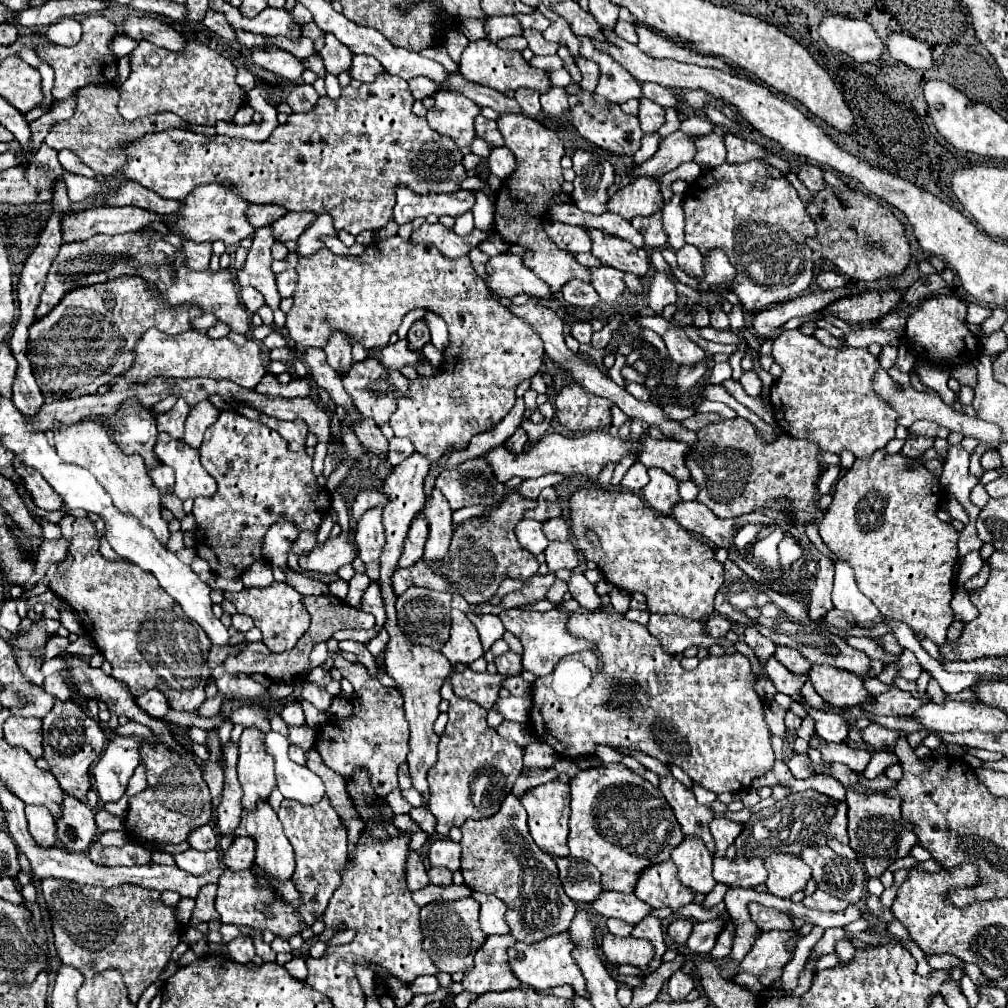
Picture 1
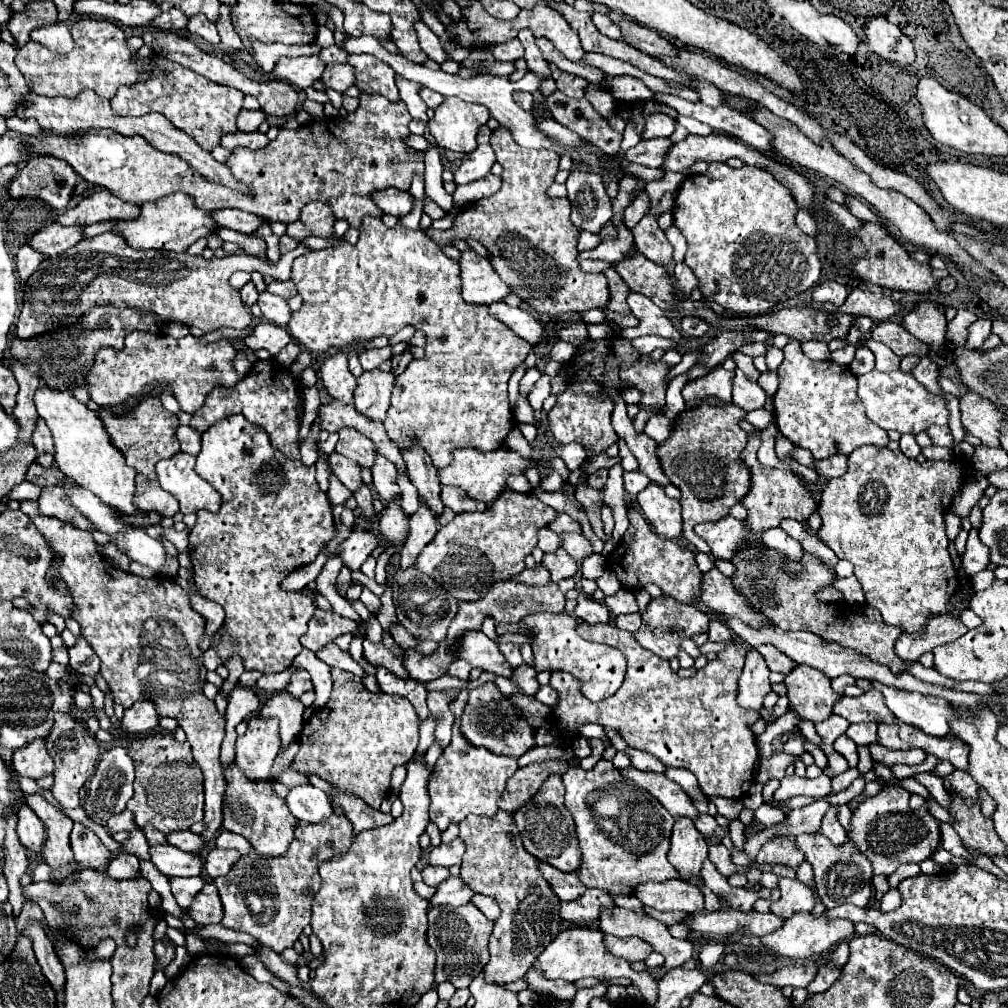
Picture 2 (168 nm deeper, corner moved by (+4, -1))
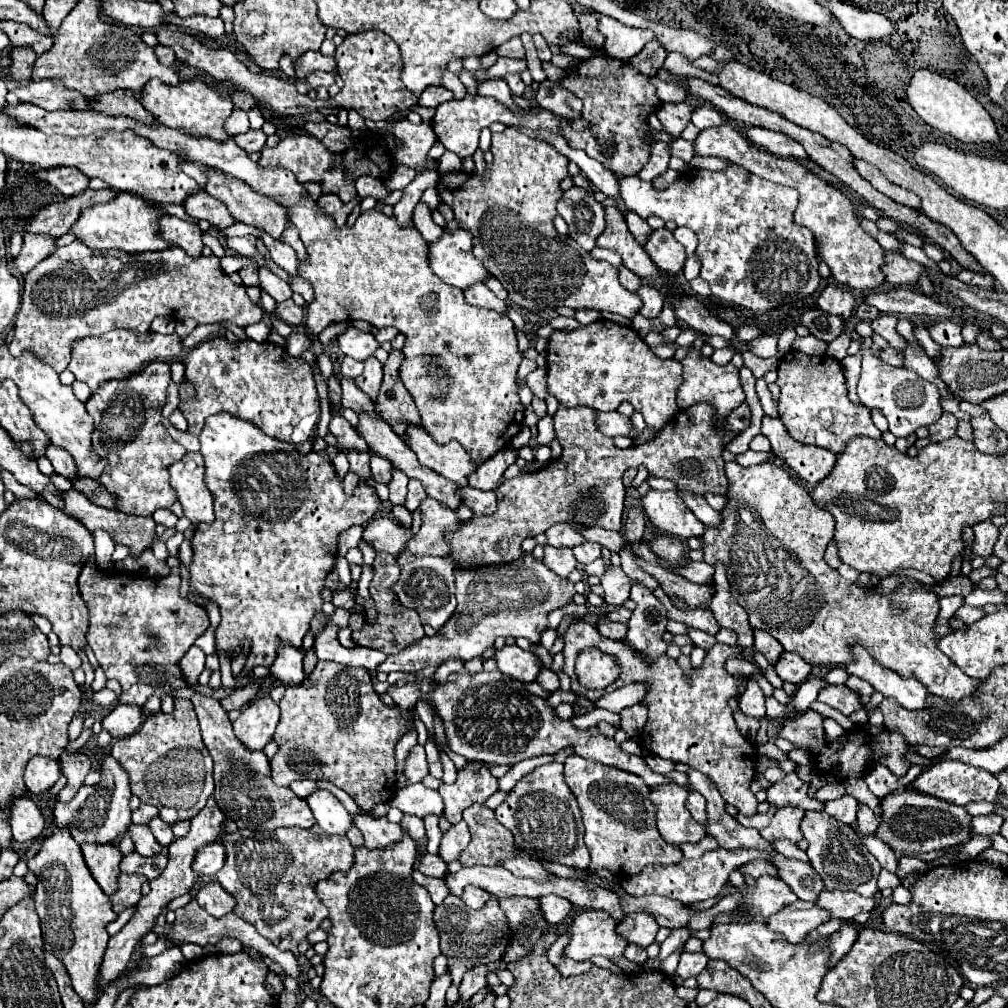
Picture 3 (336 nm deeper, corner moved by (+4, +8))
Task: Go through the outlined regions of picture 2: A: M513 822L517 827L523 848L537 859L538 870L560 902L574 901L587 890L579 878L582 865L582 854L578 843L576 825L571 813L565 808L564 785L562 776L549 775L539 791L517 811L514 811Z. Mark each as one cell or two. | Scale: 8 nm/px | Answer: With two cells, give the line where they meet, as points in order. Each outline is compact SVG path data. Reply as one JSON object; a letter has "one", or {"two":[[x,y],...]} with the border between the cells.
{"A":{"two":[[538,862],[547,862],[563,873],[577,871]]}}

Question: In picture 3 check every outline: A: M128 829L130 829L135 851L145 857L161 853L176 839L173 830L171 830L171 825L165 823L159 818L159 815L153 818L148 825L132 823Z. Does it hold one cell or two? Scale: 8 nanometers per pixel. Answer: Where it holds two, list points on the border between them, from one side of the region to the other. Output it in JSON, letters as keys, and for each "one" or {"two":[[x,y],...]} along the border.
{"A":{"two":[[148,824],[155,839],[164,847]]}}

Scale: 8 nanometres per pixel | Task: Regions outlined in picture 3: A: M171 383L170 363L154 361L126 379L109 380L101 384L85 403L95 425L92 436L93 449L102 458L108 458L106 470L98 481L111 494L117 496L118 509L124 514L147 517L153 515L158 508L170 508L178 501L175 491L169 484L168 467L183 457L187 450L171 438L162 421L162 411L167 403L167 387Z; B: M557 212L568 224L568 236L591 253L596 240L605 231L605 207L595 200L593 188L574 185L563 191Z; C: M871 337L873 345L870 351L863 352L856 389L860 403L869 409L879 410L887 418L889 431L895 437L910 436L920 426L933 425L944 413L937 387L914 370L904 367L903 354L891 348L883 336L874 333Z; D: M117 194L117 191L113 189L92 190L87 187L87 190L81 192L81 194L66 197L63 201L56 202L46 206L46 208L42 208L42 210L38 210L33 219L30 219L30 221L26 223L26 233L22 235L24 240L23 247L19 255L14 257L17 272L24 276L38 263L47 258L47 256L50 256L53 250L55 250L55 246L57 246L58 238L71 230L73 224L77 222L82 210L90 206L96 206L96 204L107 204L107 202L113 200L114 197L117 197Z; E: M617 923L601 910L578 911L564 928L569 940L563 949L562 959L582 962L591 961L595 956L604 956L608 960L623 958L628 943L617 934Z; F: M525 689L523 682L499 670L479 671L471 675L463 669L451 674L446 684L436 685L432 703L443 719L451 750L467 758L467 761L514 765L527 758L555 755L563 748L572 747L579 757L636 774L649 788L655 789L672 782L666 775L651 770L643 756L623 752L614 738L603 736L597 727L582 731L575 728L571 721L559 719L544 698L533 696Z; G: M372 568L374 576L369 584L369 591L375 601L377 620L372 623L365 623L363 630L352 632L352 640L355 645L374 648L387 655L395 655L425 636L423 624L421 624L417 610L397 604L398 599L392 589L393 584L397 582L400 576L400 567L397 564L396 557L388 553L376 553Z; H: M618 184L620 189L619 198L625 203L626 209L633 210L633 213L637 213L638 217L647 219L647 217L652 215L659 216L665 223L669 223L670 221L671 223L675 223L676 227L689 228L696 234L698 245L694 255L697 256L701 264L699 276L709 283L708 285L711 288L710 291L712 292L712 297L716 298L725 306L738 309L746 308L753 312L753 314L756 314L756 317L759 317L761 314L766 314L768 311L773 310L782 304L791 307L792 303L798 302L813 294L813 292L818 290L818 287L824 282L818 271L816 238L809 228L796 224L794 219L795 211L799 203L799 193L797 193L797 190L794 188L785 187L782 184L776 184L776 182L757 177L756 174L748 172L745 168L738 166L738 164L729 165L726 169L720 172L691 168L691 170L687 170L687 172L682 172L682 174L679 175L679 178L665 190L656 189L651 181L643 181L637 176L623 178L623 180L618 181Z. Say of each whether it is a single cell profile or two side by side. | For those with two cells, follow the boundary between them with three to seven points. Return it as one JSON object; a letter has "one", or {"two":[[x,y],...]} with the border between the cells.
{"A":"one","B":"one","C":{"two":[[870,351],[885,363],[903,367]]},"D":{"two":[[26,232],[49,234],[57,239]]},"E":"one","F":"one","G":"one","H":"one"}

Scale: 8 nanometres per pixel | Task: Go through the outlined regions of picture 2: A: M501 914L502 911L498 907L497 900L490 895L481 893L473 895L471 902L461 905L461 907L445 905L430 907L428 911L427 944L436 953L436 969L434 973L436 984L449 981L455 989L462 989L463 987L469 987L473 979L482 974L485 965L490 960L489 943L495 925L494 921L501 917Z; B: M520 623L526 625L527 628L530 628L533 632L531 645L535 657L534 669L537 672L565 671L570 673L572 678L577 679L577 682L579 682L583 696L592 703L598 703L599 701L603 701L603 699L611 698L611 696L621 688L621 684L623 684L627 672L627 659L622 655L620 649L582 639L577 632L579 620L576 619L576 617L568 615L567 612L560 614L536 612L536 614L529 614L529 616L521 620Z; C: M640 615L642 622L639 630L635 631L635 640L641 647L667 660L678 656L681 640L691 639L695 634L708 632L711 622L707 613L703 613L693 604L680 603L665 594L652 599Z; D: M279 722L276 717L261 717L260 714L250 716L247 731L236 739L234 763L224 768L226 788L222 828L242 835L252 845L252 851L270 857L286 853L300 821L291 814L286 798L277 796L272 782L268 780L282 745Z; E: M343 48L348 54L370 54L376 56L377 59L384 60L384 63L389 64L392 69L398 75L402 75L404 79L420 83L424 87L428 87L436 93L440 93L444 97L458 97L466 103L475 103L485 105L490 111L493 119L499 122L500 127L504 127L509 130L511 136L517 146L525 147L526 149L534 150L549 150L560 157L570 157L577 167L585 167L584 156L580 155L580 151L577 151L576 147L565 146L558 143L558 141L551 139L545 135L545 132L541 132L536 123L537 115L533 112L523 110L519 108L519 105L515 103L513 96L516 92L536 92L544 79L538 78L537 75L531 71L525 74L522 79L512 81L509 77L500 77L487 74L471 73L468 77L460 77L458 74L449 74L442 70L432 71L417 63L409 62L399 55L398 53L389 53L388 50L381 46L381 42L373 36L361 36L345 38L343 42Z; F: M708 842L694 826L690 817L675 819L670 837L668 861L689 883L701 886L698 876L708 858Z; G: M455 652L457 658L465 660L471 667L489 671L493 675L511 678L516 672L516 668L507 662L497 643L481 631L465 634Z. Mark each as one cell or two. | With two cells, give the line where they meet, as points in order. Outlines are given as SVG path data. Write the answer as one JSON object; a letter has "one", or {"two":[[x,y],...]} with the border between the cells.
{"A":{"two":[[469,902],[472,902],[493,921]]},"B":"one","C":"one","D":{"two":[[234,763],[253,780],[267,780]]},"E":"one","F":"one","G":"one"}

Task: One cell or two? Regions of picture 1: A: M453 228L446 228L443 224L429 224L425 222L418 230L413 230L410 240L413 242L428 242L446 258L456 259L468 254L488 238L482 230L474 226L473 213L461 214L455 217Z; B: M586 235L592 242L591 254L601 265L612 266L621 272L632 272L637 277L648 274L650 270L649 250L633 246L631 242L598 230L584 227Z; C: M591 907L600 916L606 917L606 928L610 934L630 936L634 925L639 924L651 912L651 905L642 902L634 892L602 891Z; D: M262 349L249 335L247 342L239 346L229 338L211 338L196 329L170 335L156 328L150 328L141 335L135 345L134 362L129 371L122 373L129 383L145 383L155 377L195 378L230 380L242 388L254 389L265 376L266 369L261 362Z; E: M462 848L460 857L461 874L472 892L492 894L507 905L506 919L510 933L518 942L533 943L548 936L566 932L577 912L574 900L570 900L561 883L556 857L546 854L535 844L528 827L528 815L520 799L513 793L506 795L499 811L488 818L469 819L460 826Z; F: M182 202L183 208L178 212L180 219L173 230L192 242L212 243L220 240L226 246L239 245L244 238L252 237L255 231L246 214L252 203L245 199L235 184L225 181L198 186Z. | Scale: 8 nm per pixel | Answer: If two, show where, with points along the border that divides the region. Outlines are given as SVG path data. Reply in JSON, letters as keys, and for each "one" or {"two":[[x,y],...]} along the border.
{"A":{"two":[[452,228],[458,235],[462,236],[466,236],[476,229]]},"B":"one","C":{"two":[[607,919],[617,918],[633,925]]},"D":"one","E":"one","F":"one"}

